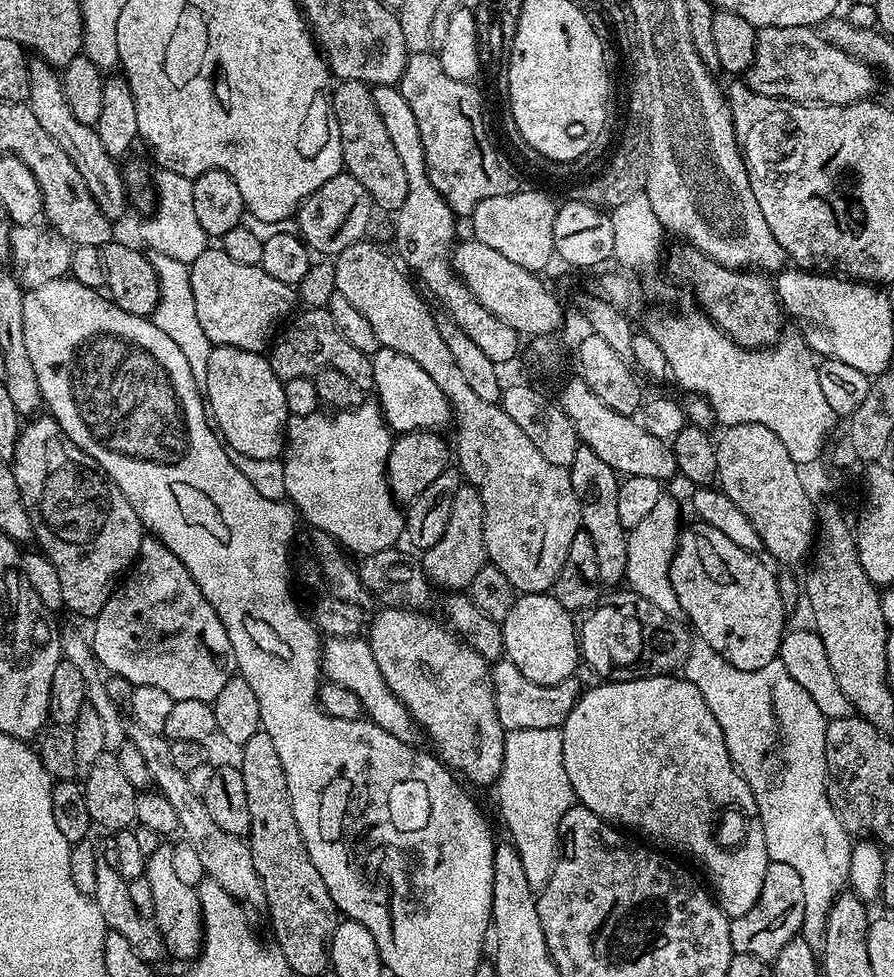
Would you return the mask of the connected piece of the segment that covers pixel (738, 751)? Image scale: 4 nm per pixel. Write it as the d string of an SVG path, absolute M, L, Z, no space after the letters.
M696 638L691 641L686 665L686 678L702 690L710 714L718 718L722 726L722 738L726 738L726 750L732 763L740 771L754 794L758 814L762 822L762 834L766 838L766 850L771 862L787 862L802 877L802 894L806 901L806 914L802 934L806 942L817 950L823 949L826 918L830 906L848 888L850 858L853 837L844 829L834 806L828 801L828 771L826 770L826 726L830 712L840 712L840 700L813 700L794 680L780 659L766 662L758 670L738 670L730 666L706 642Z

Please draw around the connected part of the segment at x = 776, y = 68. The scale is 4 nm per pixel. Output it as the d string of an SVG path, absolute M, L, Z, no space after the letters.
M770 26L756 33L754 62L746 73L746 83L758 94L790 100L793 104L856 104L873 95L876 80L872 76L875 76L873 69L831 44L815 27Z

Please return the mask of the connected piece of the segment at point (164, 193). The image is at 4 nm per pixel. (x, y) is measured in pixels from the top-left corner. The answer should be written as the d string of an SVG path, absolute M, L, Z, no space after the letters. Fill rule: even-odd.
M160 168L157 173L154 176L154 207L147 213L149 216L140 228L140 236L149 244L153 253L164 254L191 266L210 246L210 238L198 223L194 210L192 180L165 168Z

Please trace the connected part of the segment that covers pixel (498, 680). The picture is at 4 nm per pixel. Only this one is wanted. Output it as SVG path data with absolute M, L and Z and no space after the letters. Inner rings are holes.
M501 658L491 665L492 693L494 694L494 710L498 722L504 727L505 733L514 730L550 730L560 728L566 722L570 710L574 710L576 699L580 696L582 685L576 678L563 680L557 684L539 684L530 682L506 658Z

